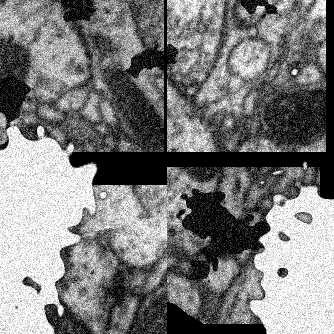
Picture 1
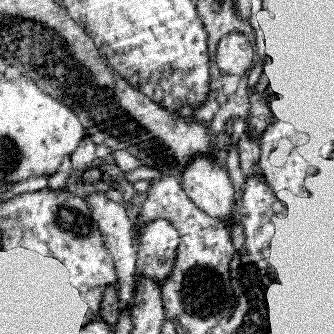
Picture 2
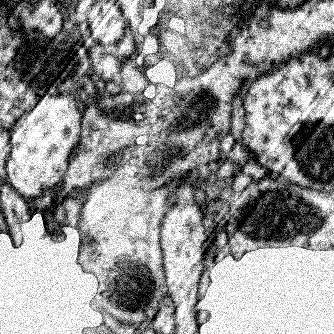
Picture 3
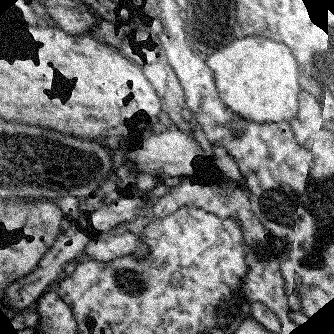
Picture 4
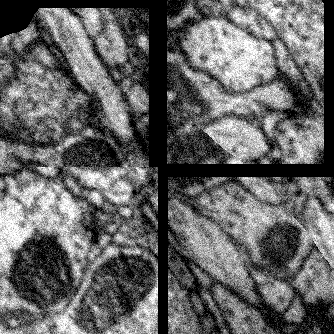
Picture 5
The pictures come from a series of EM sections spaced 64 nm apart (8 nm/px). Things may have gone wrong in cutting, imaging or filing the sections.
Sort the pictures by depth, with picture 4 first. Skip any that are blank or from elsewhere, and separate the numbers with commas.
4, 2, 1, 3, 5

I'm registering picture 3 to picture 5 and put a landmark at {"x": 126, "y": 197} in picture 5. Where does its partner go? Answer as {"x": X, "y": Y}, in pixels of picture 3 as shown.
{"x": 206, "y": 158}

